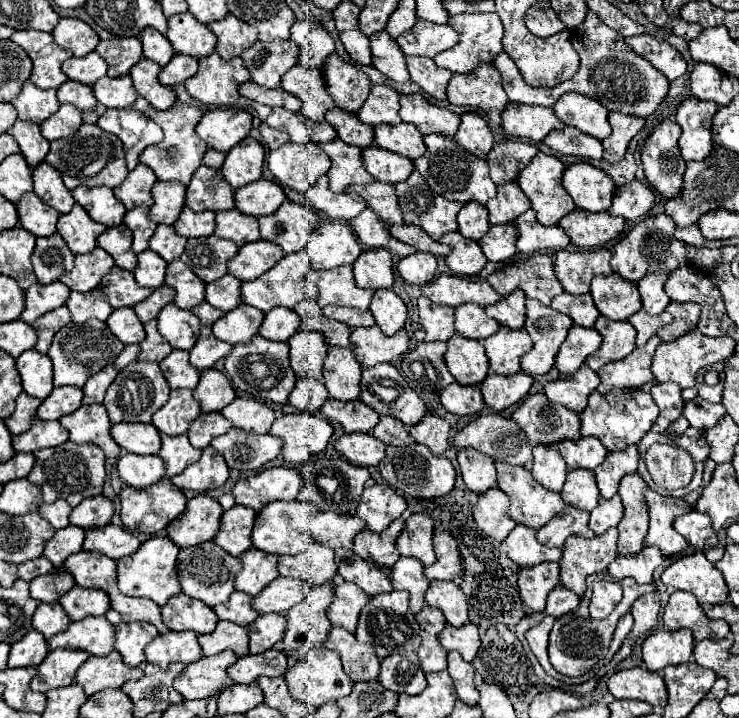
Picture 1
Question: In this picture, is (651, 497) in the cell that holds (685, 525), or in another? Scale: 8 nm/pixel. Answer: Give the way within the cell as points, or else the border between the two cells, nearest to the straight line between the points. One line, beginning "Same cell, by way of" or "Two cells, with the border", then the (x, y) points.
Two cells, with the border (690, 545), (685, 540), (685, 537), (681, 536), (673, 528), (673, 524), (679, 516), (683, 516), (683, 514), (695, 509)

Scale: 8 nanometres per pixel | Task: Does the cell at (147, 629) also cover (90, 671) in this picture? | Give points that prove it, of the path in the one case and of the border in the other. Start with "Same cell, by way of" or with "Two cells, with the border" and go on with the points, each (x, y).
Two cells, with the border (114, 649), (117, 652), (119, 652), (119, 654), (122, 656), (123, 662), (127, 666), (135, 667), (142, 665)

